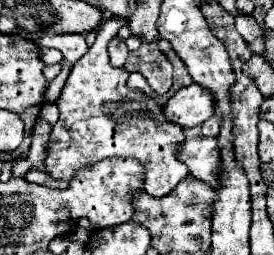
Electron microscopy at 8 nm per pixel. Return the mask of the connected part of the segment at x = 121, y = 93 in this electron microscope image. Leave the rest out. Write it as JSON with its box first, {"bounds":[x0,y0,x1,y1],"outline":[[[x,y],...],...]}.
{"bounds":[45,20,189,196],"outline":[[[107,20],[97,32],[97,40],[89,52],[73,64],[57,100],[61,116],[49,136],[45,172],[55,180],[71,182],[73,174],[105,158],[133,158],[145,166],[145,192],[151,196],[165,196],[189,176],[187,164],[177,158],[185,134],[179,124],[165,118],[163,108],[153,98],[127,86],[129,72],[111,66],[107,42],[111,42],[121,26],[123,20]]]}

